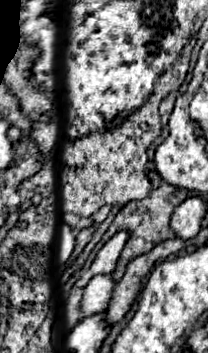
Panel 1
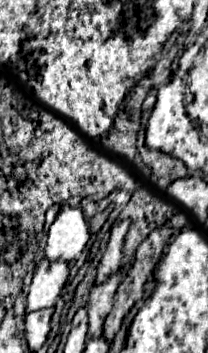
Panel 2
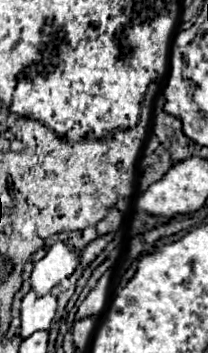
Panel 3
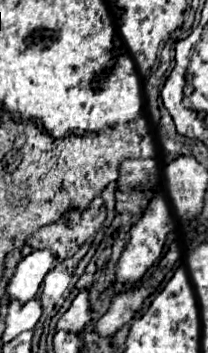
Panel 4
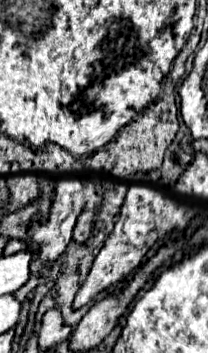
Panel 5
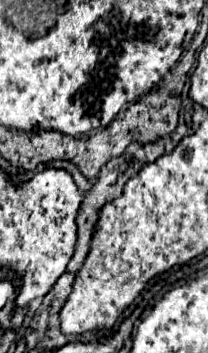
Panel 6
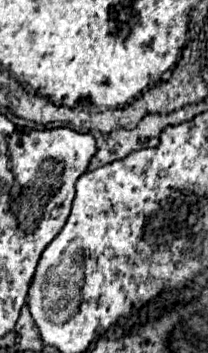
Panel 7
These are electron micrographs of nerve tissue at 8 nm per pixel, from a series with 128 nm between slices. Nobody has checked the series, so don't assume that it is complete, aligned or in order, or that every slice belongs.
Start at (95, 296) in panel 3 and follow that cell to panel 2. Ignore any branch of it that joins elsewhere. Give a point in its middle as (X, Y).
(112, 261)

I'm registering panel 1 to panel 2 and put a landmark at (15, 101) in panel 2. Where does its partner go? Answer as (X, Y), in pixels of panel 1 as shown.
(36, 119)

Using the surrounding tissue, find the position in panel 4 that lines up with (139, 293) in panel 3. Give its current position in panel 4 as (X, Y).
(170, 295)

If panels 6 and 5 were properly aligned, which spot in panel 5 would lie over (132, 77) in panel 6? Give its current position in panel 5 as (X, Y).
(137, 91)

